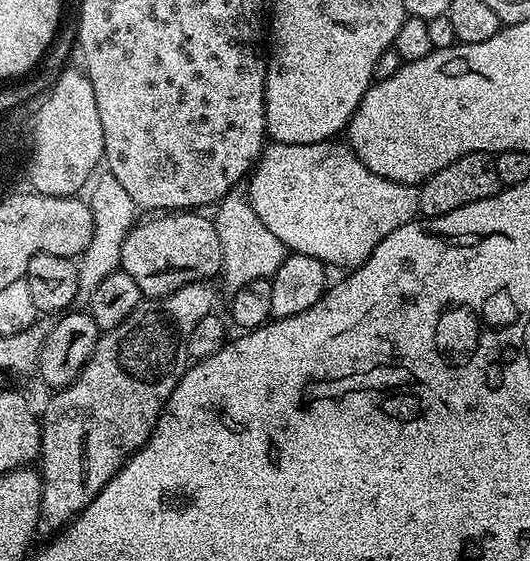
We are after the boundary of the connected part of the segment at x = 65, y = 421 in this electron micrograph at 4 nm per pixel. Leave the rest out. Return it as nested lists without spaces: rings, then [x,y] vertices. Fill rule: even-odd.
[[[200,281],[185,285],[173,293],[164,295],[161,299],[144,298],[143,302],[137,305],[137,309],[133,309],[133,313],[129,313],[129,317],[125,317],[125,321],[121,321],[121,325],[117,325],[113,329],[100,334],[97,345],[93,349],[89,361],[85,361],[85,365],[81,369],[79,376],[68,387],[58,388],[52,394],[55,396],[48,401],[43,415],[41,411],[41,445],[39,446],[41,464],[43,463],[43,467],[41,466],[43,484],[41,485],[41,509],[39,510],[39,517],[46,526],[48,523],[49,526],[55,527],[54,529],[66,527],[79,512],[87,508],[89,501],[93,501],[93,497],[97,497],[97,493],[101,493],[103,486],[119,472],[120,467],[127,462],[128,458],[146,445],[147,438],[153,433],[153,429],[159,420],[159,415],[167,403],[167,398],[173,393],[177,381],[181,381],[184,371],[189,366],[187,342],[189,341],[189,333],[193,333],[193,325],[197,325],[197,321],[201,321],[201,317],[210,315],[216,310],[215,291],[211,286],[212,284],[210,282]]]

